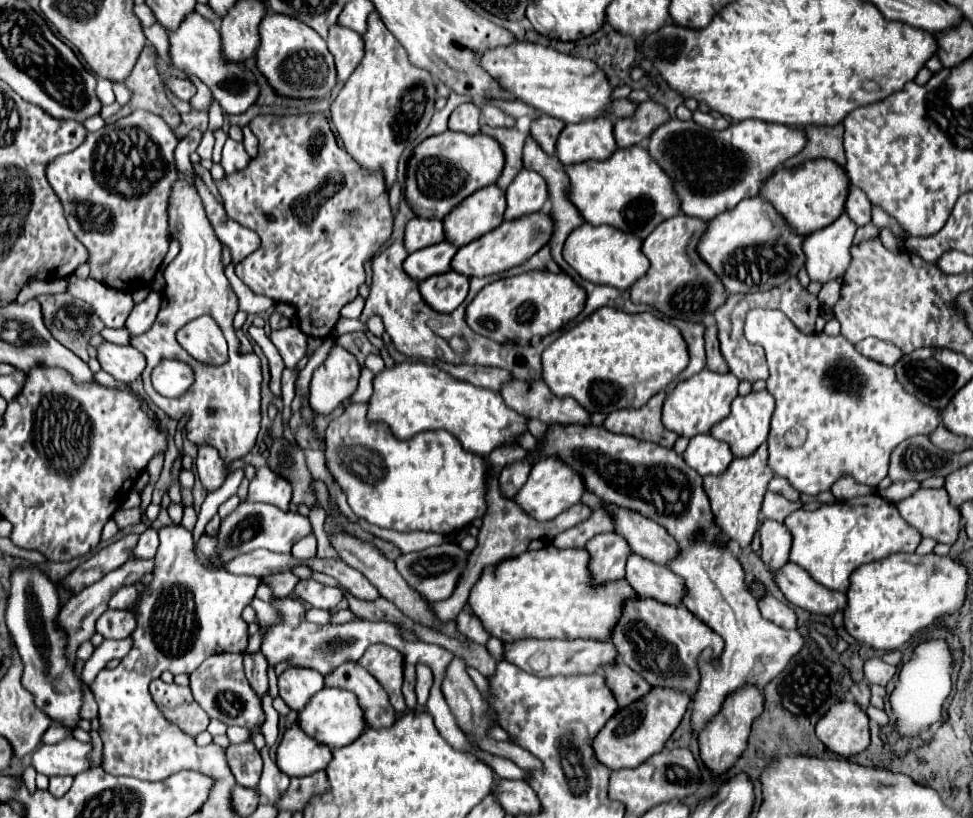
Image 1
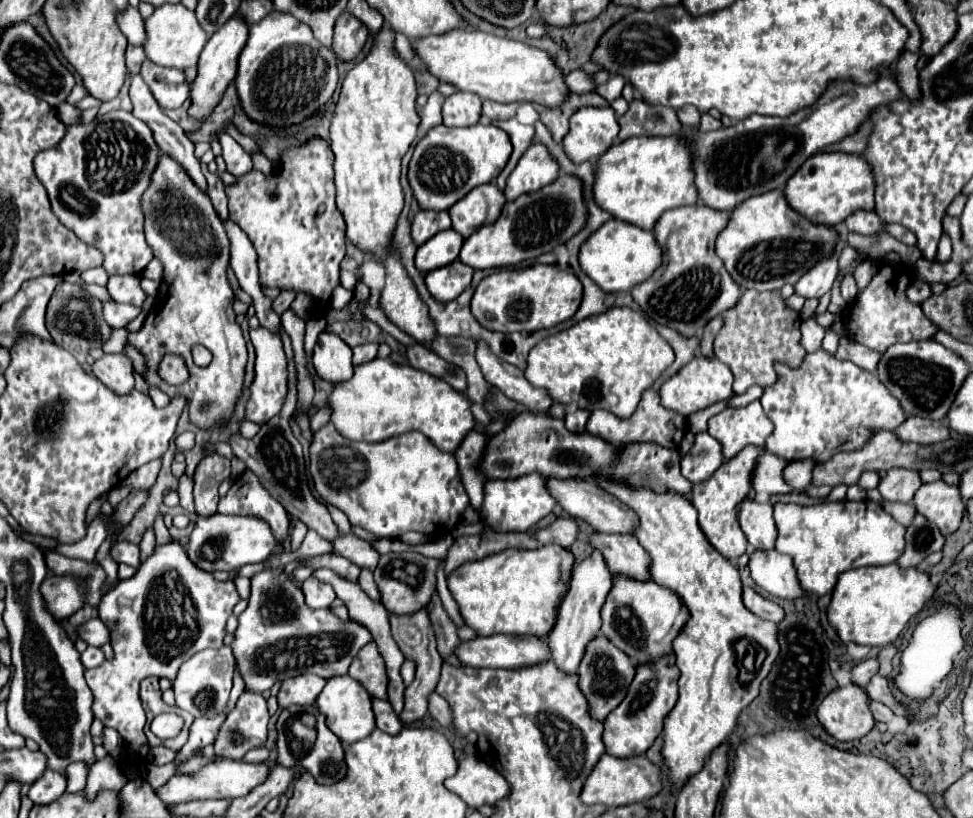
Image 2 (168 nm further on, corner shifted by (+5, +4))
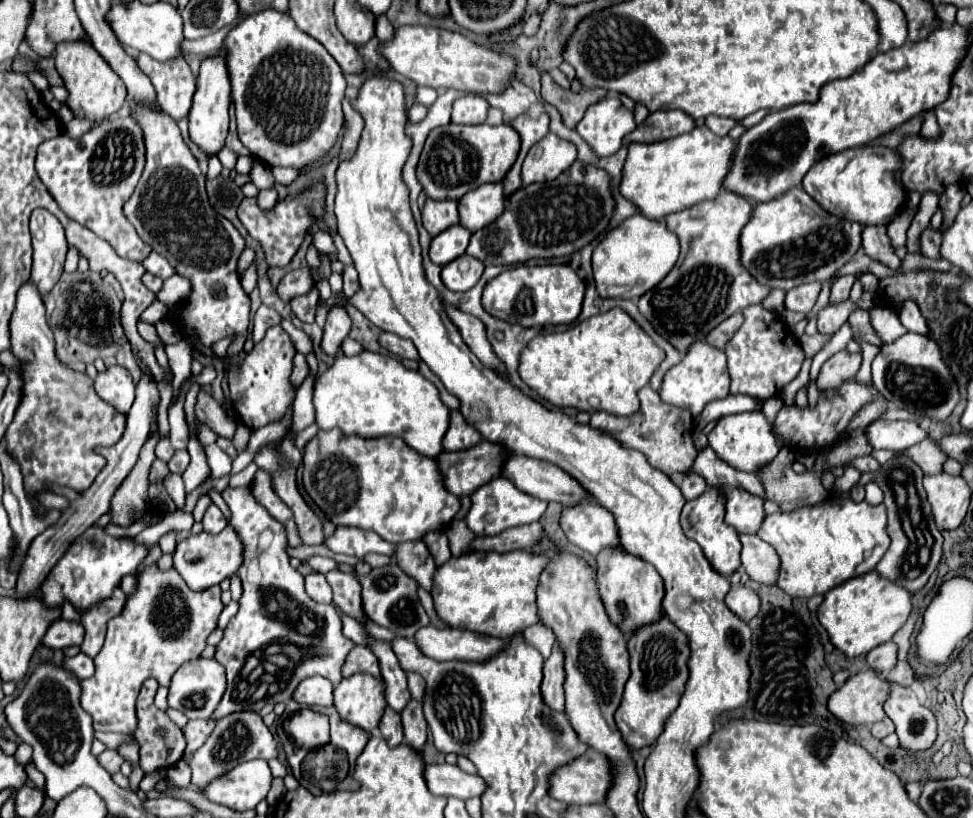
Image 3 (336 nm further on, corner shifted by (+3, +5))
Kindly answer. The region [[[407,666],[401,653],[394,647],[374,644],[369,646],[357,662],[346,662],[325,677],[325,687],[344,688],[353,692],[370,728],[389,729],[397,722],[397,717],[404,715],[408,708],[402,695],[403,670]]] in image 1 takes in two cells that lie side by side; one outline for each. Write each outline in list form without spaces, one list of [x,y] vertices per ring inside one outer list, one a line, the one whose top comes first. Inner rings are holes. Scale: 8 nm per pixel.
[[[374,644],[364,651],[364,655],[357,660],[357,663],[382,685],[397,715],[404,715],[408,708],[401,688],[404,678],[403,670],[407,666],[402,654],[398,653],[394,647]]]
[[[346,662],[325,677],[325,687],[344,688],[353,692],[370,728],[389,729],[397,722],[398,715],[388,693],[357,662]]]

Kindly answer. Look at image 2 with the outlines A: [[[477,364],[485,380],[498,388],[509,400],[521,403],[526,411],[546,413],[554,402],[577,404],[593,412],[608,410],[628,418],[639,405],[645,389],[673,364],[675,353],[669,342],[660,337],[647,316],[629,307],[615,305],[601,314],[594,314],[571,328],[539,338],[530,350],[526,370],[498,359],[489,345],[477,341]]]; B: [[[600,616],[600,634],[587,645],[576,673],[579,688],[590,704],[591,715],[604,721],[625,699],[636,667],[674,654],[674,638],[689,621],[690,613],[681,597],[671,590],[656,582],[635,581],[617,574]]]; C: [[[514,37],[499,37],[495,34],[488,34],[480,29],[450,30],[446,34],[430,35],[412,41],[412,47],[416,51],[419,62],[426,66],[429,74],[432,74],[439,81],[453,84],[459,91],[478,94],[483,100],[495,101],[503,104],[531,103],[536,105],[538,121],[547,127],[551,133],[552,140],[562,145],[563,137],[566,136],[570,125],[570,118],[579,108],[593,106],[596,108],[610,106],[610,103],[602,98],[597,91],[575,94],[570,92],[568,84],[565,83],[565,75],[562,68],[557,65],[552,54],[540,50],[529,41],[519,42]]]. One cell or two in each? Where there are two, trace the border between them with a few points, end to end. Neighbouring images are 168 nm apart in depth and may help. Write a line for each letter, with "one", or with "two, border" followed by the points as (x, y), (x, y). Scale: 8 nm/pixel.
A: two, border (525, 371), (524, 377), (532, 385), (543, 388), (554, 401)
B: two, border (600, 633), (620, 649), (635, 667)
C: two, border (570, 92), (557, 106), (536, 105)

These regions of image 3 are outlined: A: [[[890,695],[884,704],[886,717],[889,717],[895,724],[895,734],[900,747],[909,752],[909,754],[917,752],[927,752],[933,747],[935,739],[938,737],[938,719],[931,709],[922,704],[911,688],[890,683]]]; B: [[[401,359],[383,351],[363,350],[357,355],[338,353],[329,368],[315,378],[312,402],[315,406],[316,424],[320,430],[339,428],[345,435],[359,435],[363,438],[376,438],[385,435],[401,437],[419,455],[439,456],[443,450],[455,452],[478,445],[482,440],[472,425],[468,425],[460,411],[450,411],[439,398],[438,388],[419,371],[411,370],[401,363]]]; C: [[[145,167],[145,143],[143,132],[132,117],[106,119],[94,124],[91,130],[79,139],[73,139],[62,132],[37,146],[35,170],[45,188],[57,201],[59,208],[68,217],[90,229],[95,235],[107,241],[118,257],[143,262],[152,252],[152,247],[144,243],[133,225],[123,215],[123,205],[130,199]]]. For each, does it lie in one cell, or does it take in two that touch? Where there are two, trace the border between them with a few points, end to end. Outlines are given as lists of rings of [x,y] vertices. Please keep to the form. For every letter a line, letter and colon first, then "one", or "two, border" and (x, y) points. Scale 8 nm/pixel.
A: one
B: two, border (450, 411), (448, 426), (441, 439), (441, 446), (444, 449)
C: one

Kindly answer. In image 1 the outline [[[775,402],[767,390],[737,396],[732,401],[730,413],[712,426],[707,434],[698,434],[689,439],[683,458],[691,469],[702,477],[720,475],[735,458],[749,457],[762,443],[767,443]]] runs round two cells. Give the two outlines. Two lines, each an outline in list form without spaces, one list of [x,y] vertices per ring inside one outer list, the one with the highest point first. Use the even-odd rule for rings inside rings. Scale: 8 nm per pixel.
[[[767,390],[750,392],[747,396],[737,396],[732,401],[730,413],[717,424],[712,426],[709,434],[716,440],[726,442],[734,458],[749,457],[762,443],[767,443],[771,428],[771,418],[774,413],[775,402]]]
[[[709,433],[689,439],[683,458],[702,477],[722,474],[735,460],[726,442],[716,440]]]

